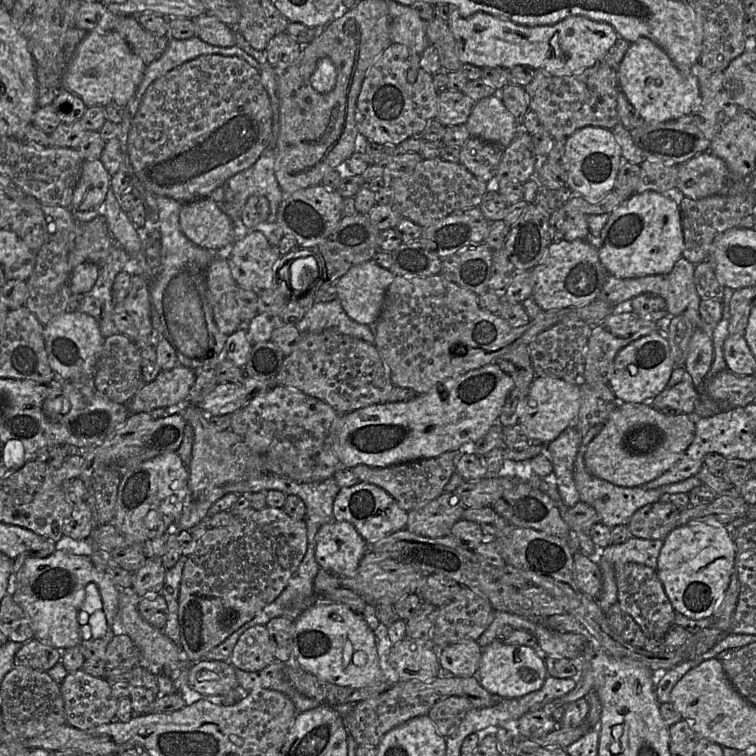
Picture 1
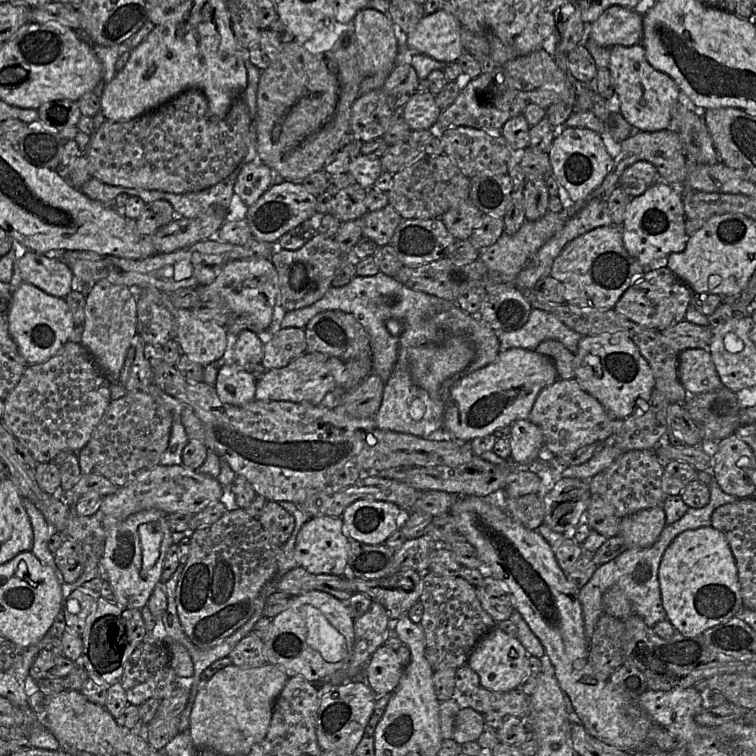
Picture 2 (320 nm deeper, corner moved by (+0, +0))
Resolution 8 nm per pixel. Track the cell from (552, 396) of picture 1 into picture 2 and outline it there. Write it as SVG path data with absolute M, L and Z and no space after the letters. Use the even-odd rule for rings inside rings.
M529 419L516 420L511 424L511 457L521 465L530 465L538 461L539 453L544 448L541 429Z

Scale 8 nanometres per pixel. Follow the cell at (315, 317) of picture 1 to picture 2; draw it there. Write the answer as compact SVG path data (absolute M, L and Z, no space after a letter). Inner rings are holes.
M381 272L374 276L355 276L347 285L342 287L330 287L326 294L311 306L301 309L284 311L280 309L280 324L282 328L305 329L309 321L317 314L337 310L353 315L366 330L370 339L370 348L372 355L372 373L376 373L386 383L393 371L398 356L399 337L401 338L401 347L417 347L429 342L436 342L442 339L446 333L462 334L467 336L475 347L475 357L464 373L472 372L487 366L495 361L500 353L500 342L498 333L477 317L469 315L458 307L455 301L448 301L435 296L415 291L401 284L395 278L387 276ZM397 319L403 324L403 331L399 337L391 335L386 329L386 321Z

